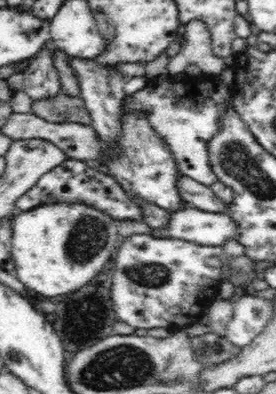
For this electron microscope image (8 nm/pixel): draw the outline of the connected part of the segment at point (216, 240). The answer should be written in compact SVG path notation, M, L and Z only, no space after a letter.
M187 206L183 210L171 211L171 220L164 227L152 228L151 236L155 238L175 238L194 242L203 246L222 246L227 239L238 240L238 226L225 213L203 211Z

